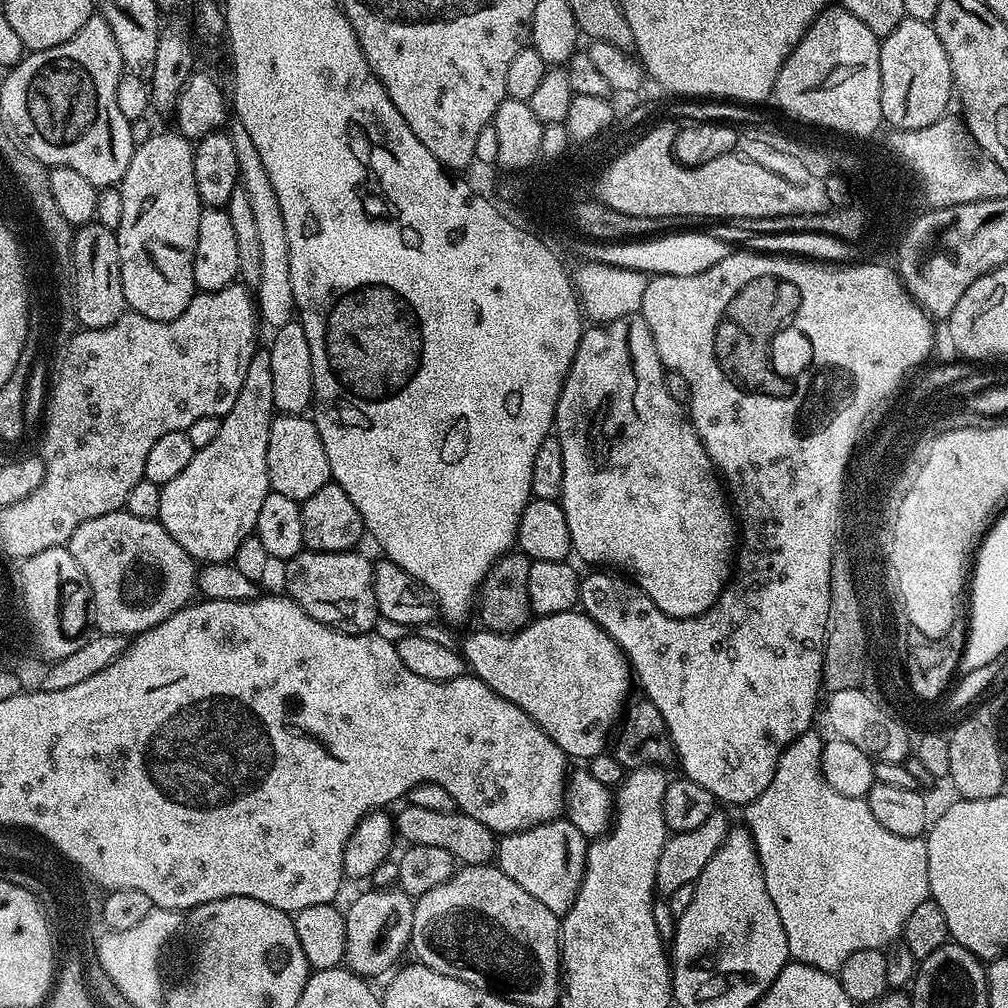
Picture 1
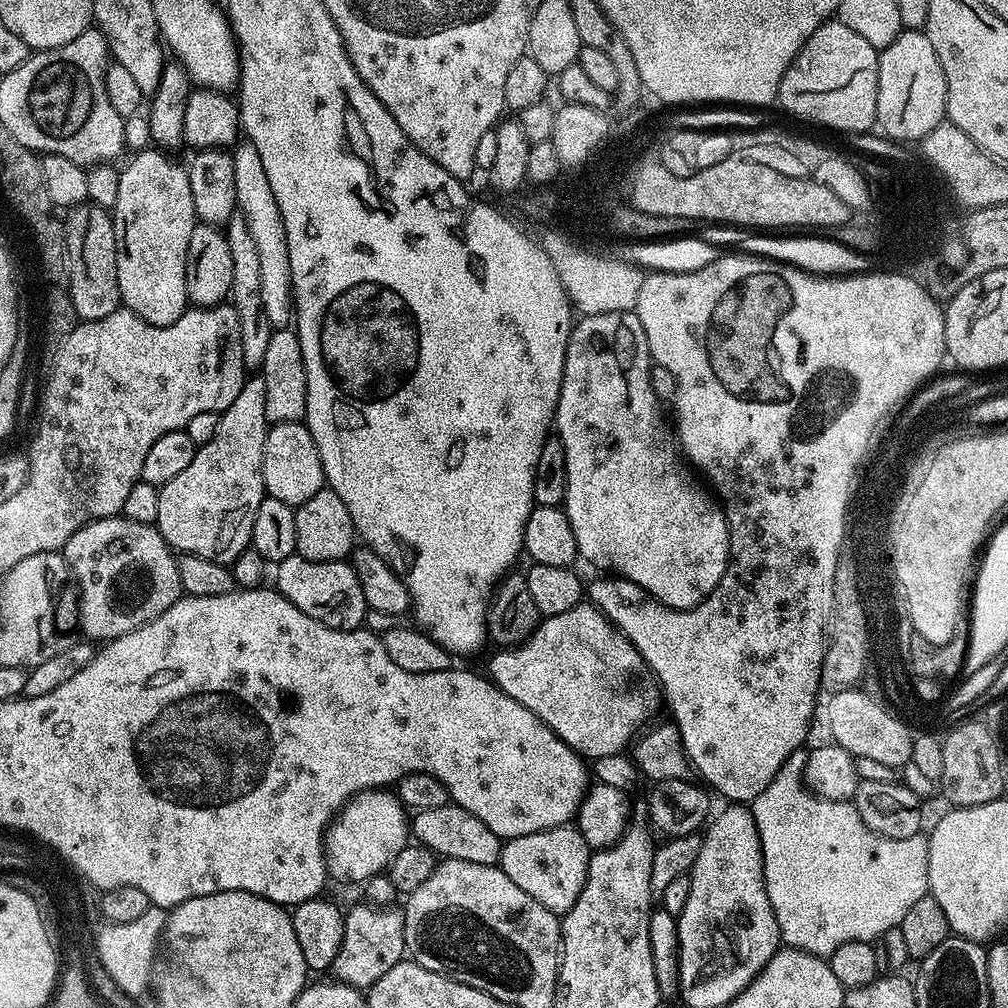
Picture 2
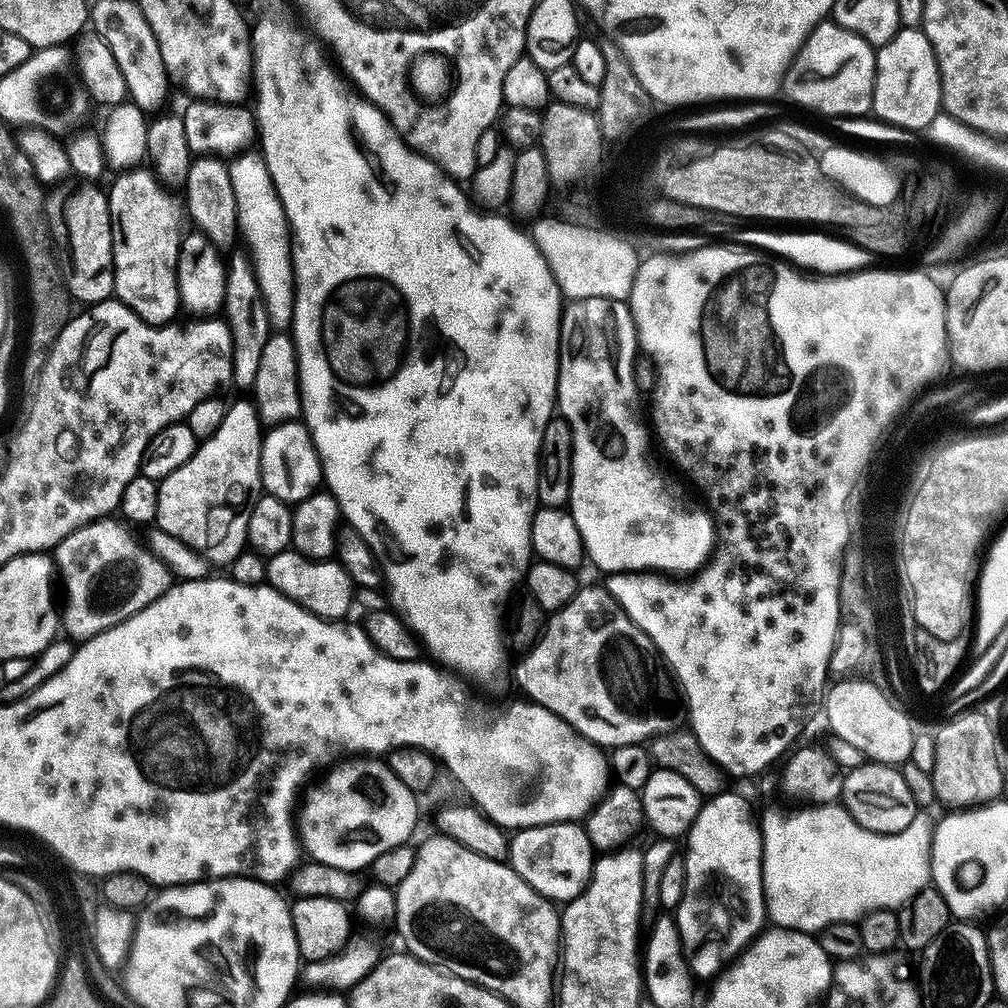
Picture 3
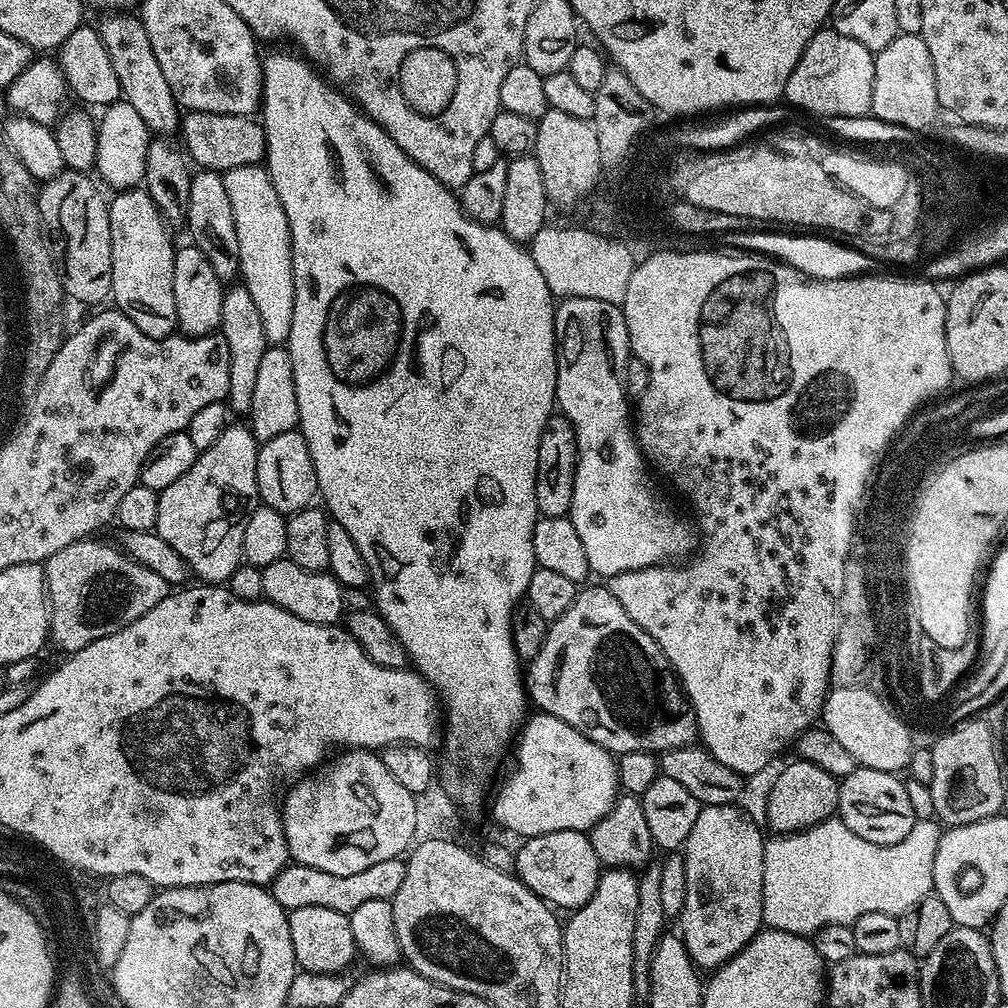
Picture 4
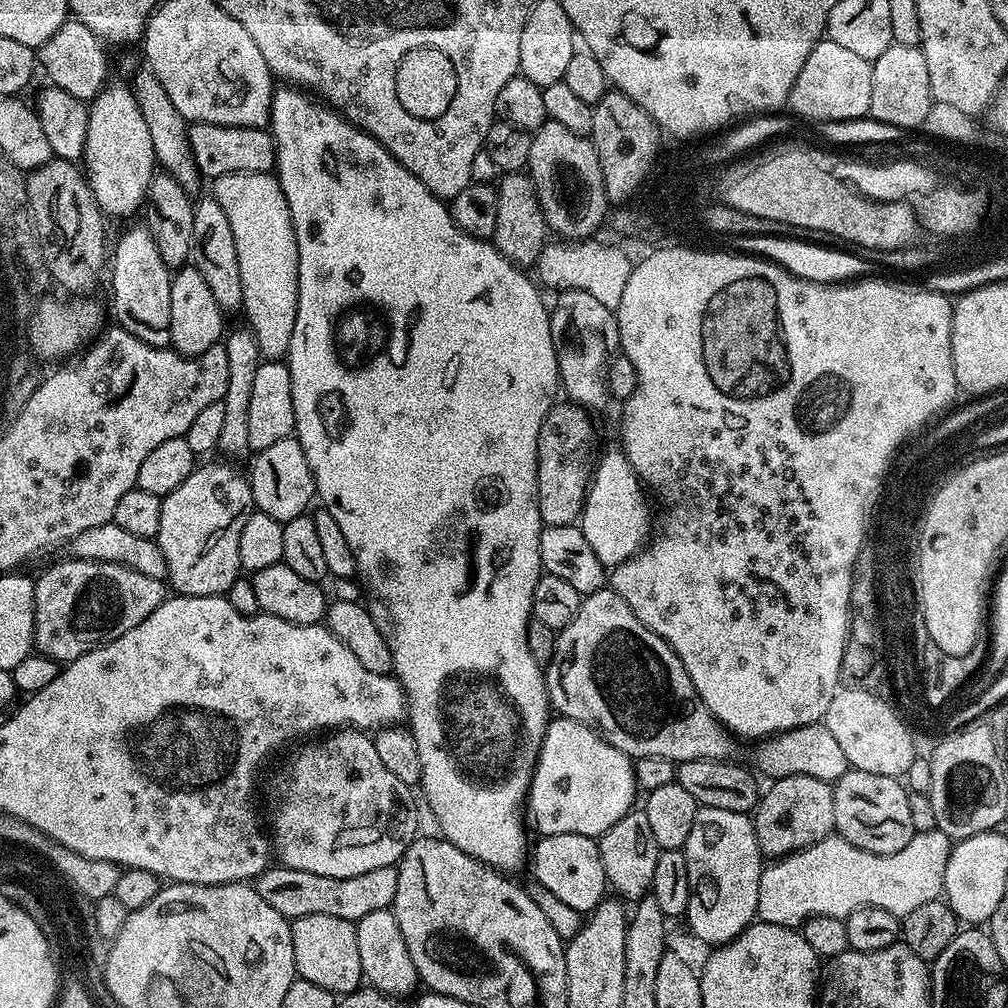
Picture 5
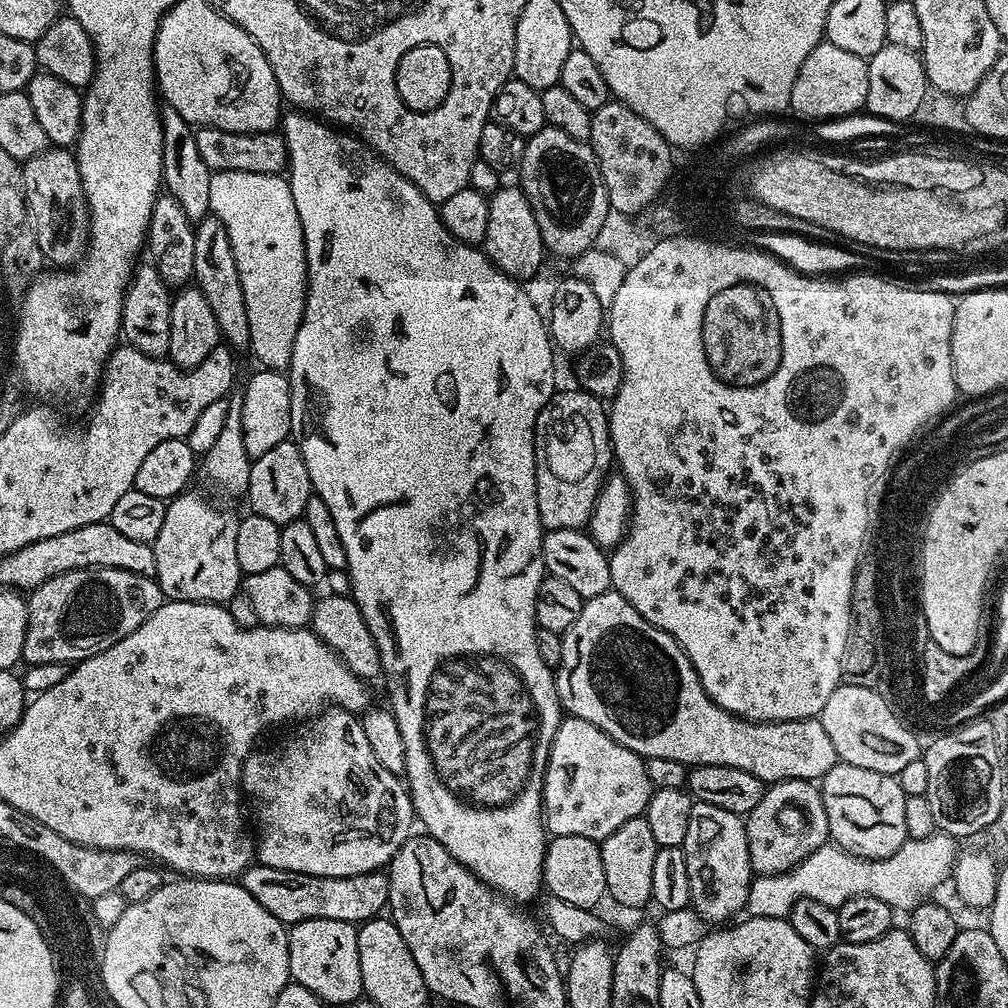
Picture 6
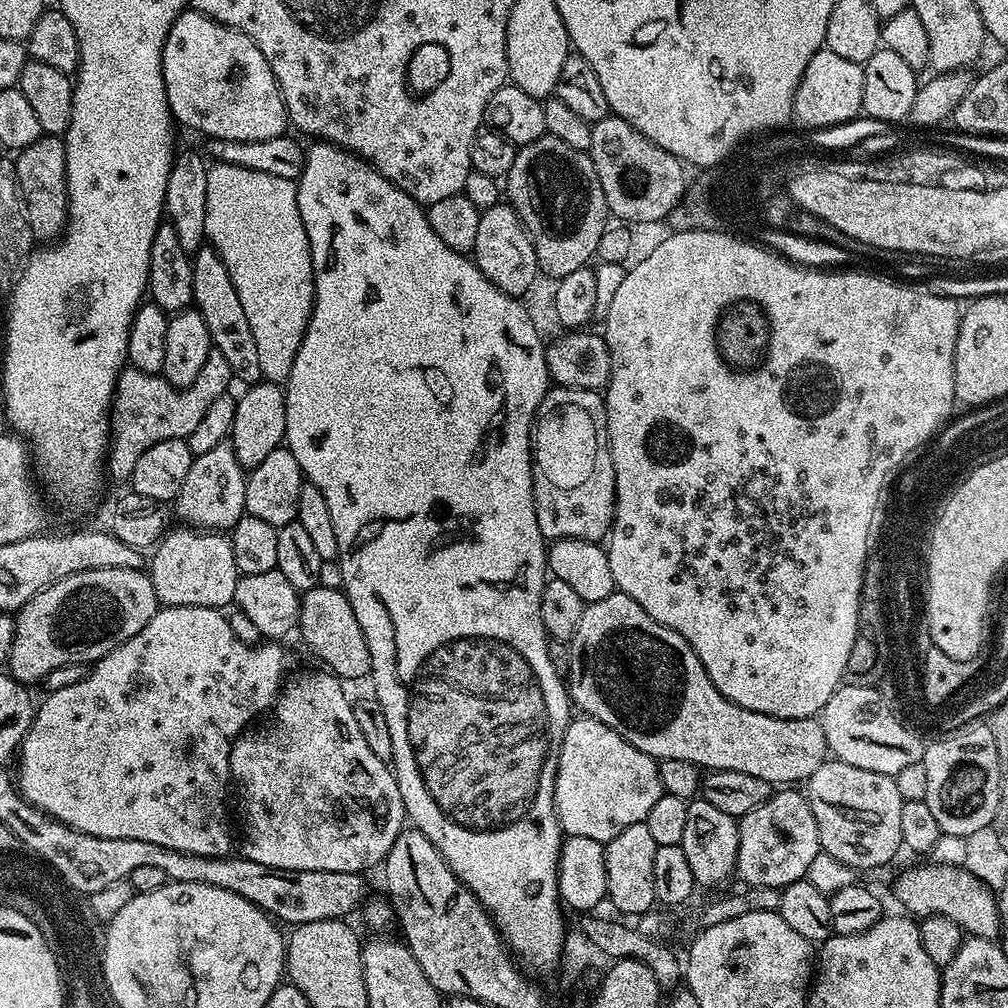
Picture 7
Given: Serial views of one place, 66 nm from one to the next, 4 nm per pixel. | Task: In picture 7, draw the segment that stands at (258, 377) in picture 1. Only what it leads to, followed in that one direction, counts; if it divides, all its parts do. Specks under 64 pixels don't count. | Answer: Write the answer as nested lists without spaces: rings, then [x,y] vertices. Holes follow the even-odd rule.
[[[176,526],[173,532],[172,529],[165,531],[151,556],[150,575],[154,594],[163,607],[202,606],[224,610],[235,601],[238,569],[232,541],[227,535],[216,530]]]

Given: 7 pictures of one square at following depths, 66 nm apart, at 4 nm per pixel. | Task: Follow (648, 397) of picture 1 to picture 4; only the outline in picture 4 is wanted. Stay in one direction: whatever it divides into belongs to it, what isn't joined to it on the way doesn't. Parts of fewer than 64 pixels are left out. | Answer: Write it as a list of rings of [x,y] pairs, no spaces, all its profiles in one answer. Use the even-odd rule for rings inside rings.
[[[569,296],[554,308],[556,321],[556,404],[562,415],[572,423],[576,435],[576,477],[572,491],[570,519],[582,546],[586,546],[588,567],[603,578],[639,568],[651,568],[672,562],[675,556],[687,557],[692,548],[692,532],[676,516],[656,505],[656,496],[644,473],[644,453],[636,443],[634,420],[628,416],[629,397],[620,400],[616,380],[612,380],[612,360],[604,360],[604,332],[600,332],[600,300]]]

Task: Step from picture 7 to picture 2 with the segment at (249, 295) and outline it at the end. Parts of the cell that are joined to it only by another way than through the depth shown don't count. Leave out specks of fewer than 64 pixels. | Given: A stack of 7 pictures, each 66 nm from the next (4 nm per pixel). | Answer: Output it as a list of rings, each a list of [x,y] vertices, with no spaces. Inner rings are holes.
[[[250,142],[237,143],[232,152],[232,161],[236,207],[246,218],[246,226],[250,226],[250,234],[258,246],[258,267],[262,269],[262,306],[273,329],[286,328],[294,320],[294,297],[284,219],[278,210],[274,190],[270,190],[270,178],[266,178],[266,170],[262,170],[262,158],[258,158],[255,146]]]

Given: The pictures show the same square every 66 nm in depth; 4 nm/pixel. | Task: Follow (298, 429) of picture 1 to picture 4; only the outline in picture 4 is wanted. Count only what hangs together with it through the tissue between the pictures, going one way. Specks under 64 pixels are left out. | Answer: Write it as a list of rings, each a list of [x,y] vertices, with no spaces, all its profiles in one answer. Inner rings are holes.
[[[299,430],[278,434],[278,438],[270,438],[259,445],[256,454],[256,477],[258,478],[258,490],[263,507],[273,512],[291,514],[309,507],[315,501],[312,499],[317,499],[316,471],[312,465],[306,438]]]

